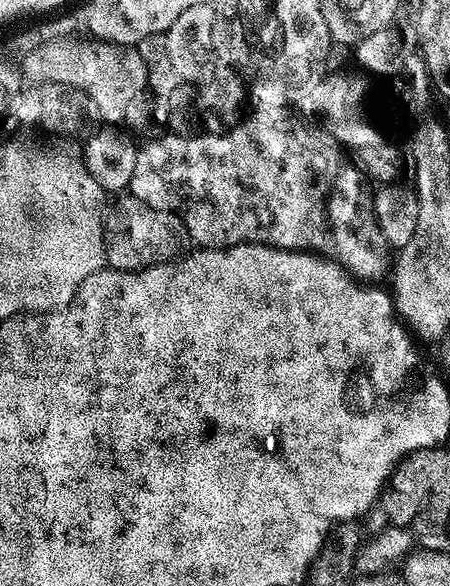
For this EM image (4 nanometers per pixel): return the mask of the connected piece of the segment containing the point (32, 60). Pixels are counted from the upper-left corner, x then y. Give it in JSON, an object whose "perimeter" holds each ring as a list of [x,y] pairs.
{"perimeter":[[[51,42],[41,49],[31,46],[27,51],[20,71],[27,80],[30,78],[31,84],[55,83],[80,89],[88,96],[96,115],[106,125],[121,124],[132,97],[147,90],[144,61],[133,46],[118,50],[97,43]]]}

